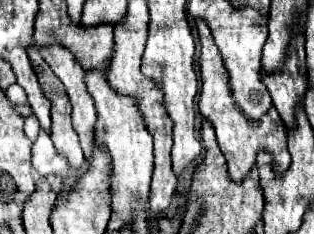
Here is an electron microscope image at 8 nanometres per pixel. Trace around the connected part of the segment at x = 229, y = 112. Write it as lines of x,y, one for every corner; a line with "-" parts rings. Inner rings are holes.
197,19
197,31
199,31
199,41
201,41
199,65
201,65
201,81
203,81
203,91
199,95
199,109
201,109
201,115
207,117
215,127
219,149
227,159
231,179
233,181
243,181
243,177
255,165
255,157
257,157
259,149
271,151
275,155
275,171
283,173
291,163
291,155
287,151
287,127
285,127
283,119
279,117
277,109
271,107
257,121
247,119
243,115
243,111
237,107
237,103
235,103
235,99
231,95
229,75
227,75
227,71
223,67
223,59
219,55
219,49
215,47
215,41
211,39
211,31
209,31
209,27
207,27
207,23
203,19

